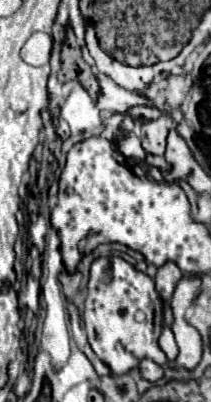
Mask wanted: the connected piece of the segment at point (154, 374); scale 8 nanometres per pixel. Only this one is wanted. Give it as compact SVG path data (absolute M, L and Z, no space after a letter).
M143 360L141 364L139 364L139 368L141 368L141 376L143 378L147 378L149 382L159 382L161 378L163 378L163 368L159 366L159 364L155 364L153 360Z

